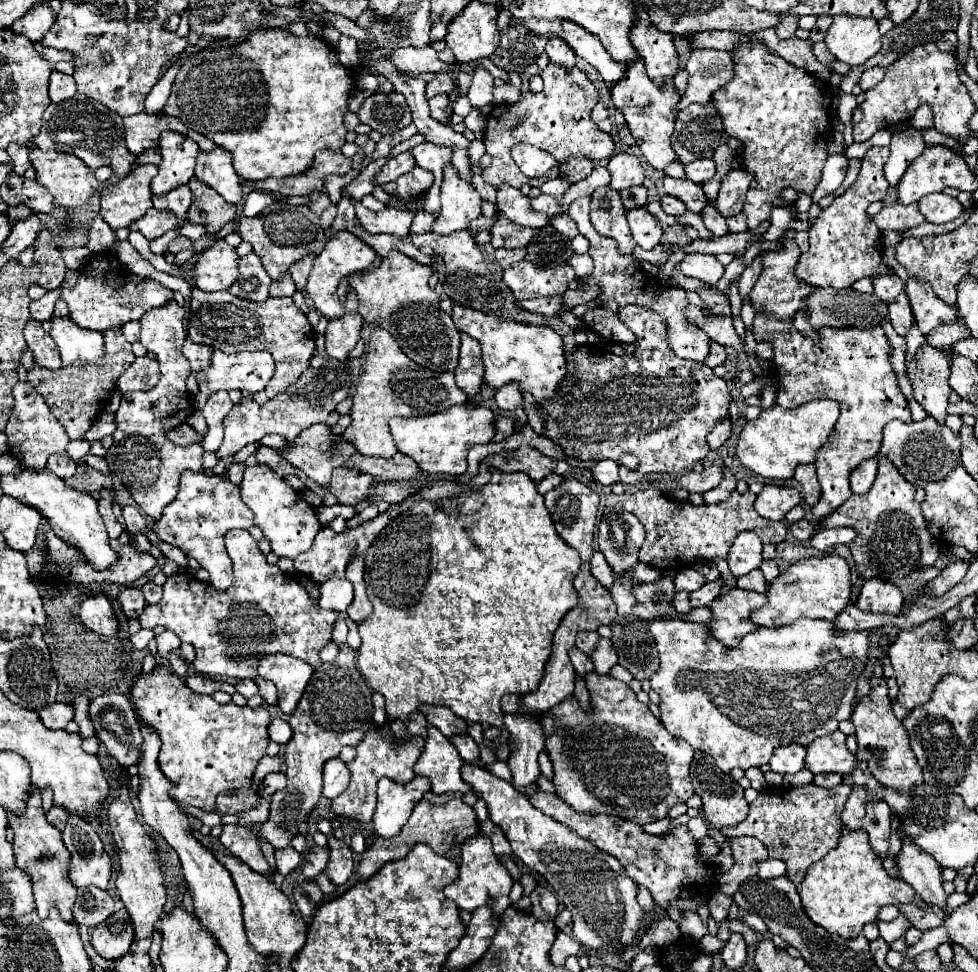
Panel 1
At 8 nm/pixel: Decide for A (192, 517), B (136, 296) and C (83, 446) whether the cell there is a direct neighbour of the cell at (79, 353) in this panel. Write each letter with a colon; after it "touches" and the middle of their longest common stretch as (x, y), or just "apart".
A: apart
B: touches (83, 327)
C: apart

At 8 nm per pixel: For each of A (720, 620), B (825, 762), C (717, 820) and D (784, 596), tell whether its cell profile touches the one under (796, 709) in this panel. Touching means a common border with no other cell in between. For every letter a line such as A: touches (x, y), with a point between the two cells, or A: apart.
A: touches (724, 643)
B: touches (823, 735)
C: touches (713, 760)
D: touches (794, 621)

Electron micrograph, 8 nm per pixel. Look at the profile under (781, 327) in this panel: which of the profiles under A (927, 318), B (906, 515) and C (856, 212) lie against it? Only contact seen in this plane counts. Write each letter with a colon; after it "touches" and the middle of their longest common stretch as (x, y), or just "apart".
A: apart
B: touches (835, 508)
C: touches (799, 276)

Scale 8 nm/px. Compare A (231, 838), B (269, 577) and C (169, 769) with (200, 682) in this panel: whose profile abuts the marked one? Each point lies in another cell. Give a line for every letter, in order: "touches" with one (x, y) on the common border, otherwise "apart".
A: apart
B: touches (214, 677)
C: touches (193, 690)

